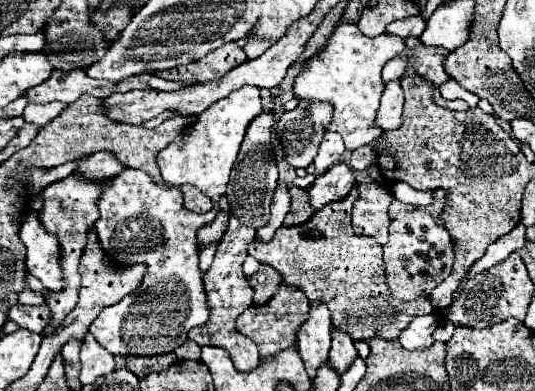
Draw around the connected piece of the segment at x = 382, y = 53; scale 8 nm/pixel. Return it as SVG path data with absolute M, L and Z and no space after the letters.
M338 26L328 38L326 38L326 46L318 48L304 64L304 68L300 70L300 74L294 78L292 84L292 94L298 102L330 102L334 104L334 116L332 122L328 124L328 130L338 132L344 138L344 144L348 150L356 150L358 146L376 146L382 138L380 128L372 126L372 120L376 116L378 104L380 104L380 94L384 90L384 82L380 80L380 72L384 68L388 60L392 60L400 54L405 47L404 40L394 36L394 34L380 34L378 38L368 38L364 36L356 26Z

